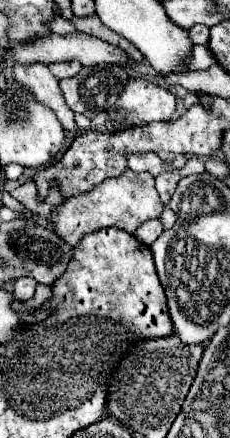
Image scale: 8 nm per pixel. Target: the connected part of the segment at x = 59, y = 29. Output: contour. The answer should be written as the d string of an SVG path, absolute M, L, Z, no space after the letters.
M51 17L51 19L47 21L47 25L49 25L49 29L51 29L53 33L59 33L59 35L69 35L69 33L75 31L73 23L71 23L69 19L63 19L63 17Z

